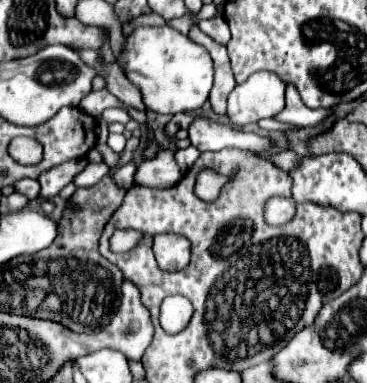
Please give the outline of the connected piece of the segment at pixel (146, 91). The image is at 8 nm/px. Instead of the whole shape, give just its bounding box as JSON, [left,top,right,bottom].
[114,25,214,115]

